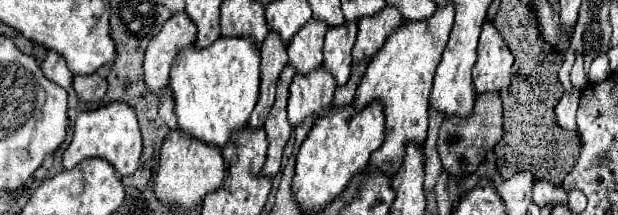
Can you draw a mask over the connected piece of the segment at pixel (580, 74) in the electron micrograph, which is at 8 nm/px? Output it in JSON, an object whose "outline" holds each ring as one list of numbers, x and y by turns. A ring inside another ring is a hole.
{"outline":[[577,54,577,60,575,60,575,64,573,64,571,82,573,82,575,88,581,88,581,90,589,84,589,82,587,82,587,76,585,76,585,72,583,72,583,56,581,56,581,54]]}

